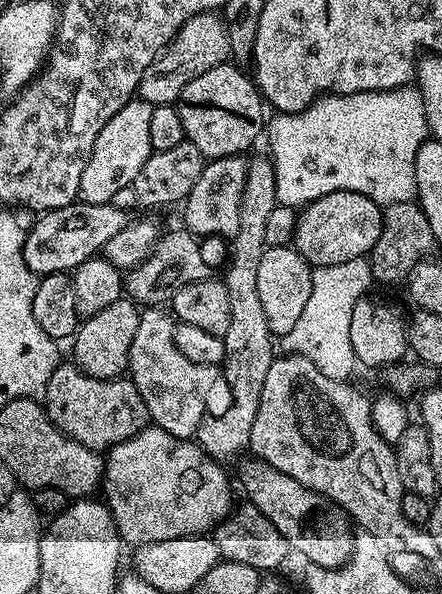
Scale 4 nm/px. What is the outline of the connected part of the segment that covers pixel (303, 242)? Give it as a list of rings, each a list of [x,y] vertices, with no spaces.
[[[333,191],[302,206],[293,247],[313,267],[367,257],[383,230],[383,209],[357,191]]]

